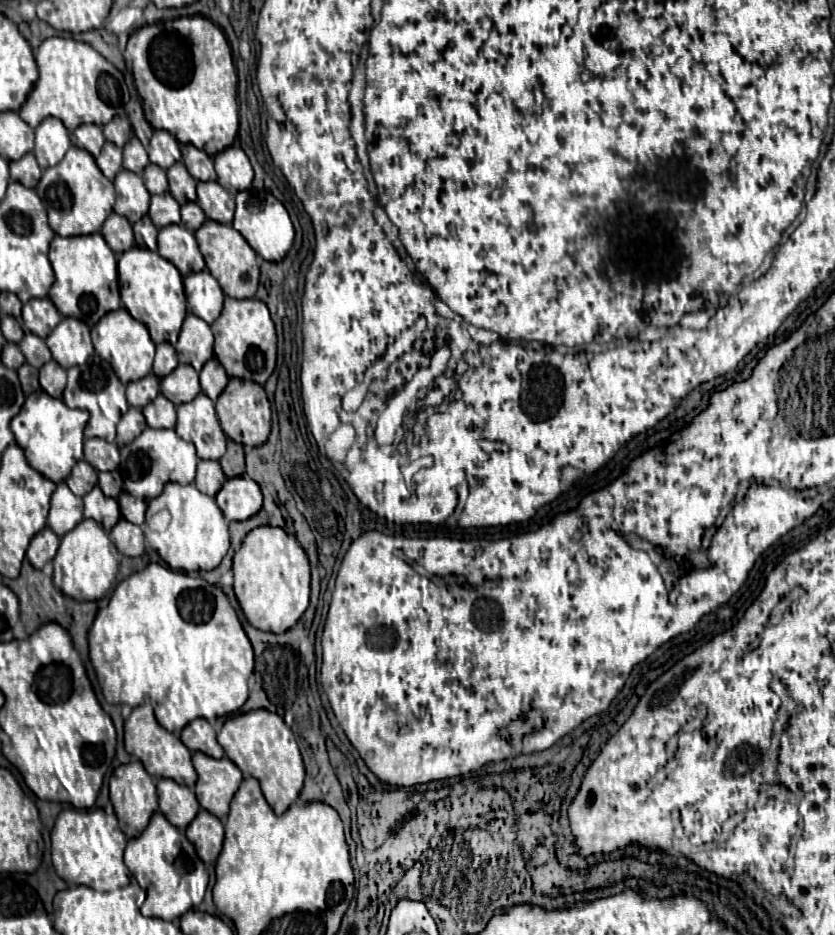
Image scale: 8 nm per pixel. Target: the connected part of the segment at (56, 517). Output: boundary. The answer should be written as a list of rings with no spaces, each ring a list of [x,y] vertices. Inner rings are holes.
[[[65,482],[57,484],[55,494],[51,496],[51,510],[49,510],[49,526],[55,534],[65,536],[83,520],[83,500],[75,496]]]

